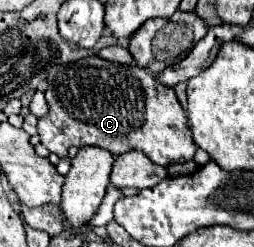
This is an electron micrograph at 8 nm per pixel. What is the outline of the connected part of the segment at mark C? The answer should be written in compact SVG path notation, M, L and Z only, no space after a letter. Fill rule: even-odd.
M88 56L72 64L54 66L48 72L48 90L46 100L50 106L50 114L38 120L38 136L40 142L58 156L68 156L68 148L76 146L100 146L110 150L114 156L124 154L128 150L144 152L154 164L168 166L168 164L184 164L194 158L196 144L192 140L192 132L186 122L186 114L174 94L172 88L162 86L156 82L150 70L138 68L134 64L122 66L116 62L102 60L98 56Z

